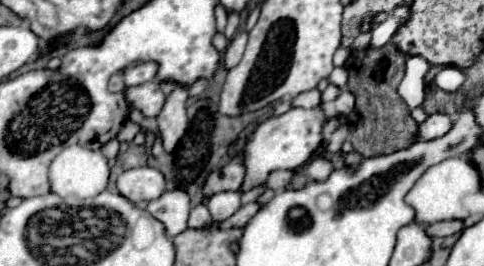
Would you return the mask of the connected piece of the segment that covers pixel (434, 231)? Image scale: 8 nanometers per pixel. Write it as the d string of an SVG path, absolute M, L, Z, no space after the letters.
M451 219L451 221L433 223L429 227L429 235L431 237L447 237L447 235L453 235L453 233L457 233L461 229L463 229L463 221L461 219Z

